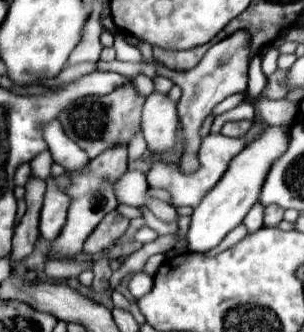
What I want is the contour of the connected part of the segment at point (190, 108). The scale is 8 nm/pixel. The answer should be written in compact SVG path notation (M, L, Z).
M237 31L233 35L229 35L227 39L215 43L205 57L201 59L201 63L197 67L193 67L191 71L173 71L167 69L165 65L161 65L159 61L151 59L149 63L153 63L157 67L157 75L171 79L177 87L181 87L183 95L177 103L177 111L183 123L183 133L185 133L185 151L181 157L181 167L183 171L193 171L197 167L197 159L195 159L195 151L199 149L201 137L199 137L199 127L203 123L203 119L211 113L211 109L223 101L229 95L235 93L243 93L247 89L247 65L249 65L249 35L245 31Z

